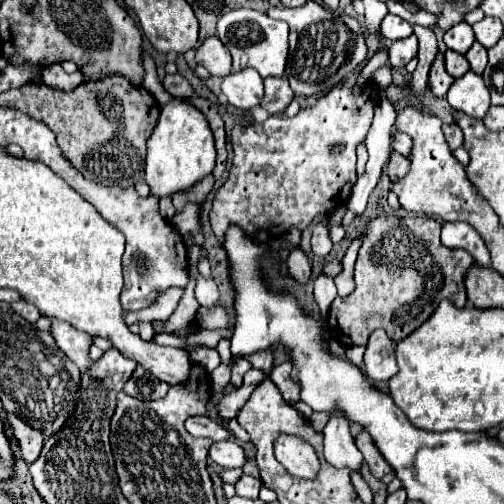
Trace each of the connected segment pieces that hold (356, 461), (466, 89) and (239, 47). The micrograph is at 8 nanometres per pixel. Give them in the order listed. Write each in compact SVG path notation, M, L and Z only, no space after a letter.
M333 415L323 429L325 435L325 459L335 467L359 469L363 463L361 451L355 447L355 439L349 433L349 419Z
M467 71L447 91L447 101L455 111L461 111L473 119L483 119L489 111L489 89L481 75Z
M233 9L225 13L217 23L217 37L233 57L233 71L253 67L263 79L283 75L289 55L287 35L289 29L285 21L275 21L267 13L255 9Z

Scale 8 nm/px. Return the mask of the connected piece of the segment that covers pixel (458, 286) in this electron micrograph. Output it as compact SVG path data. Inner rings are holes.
M381 215L371 219L365 227L365 241L359 249L359 257L355 263L355 289L347 297L337 297L331 305L329 313L329 331L331 337L345 347L367 345L369 335L381 327L387 335L397 343L411 335L417 327L421 327L437 309L443 299L449 299L455 307L465 307L465 275L473 265L473 257L463 249L447 249L439 239L441 223L433 217L399 217L399 215Z

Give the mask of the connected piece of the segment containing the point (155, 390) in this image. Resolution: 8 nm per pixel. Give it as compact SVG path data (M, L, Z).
M137 367L123 387L127 395L137 397L141 401L161 399L167 393L167 389L169 385L165 381L159 381L155 375L149 375L149 371L145 371L143 367Z

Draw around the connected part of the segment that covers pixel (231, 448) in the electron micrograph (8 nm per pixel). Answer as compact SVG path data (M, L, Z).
M227 439L227 441L219 441L219 443L213 443L211 449L209 449L209 457L225 467L225 469L233 469L233 467L243 467L247 463L247 457L245 457L245 451L243 447L235 441L235 439Z

